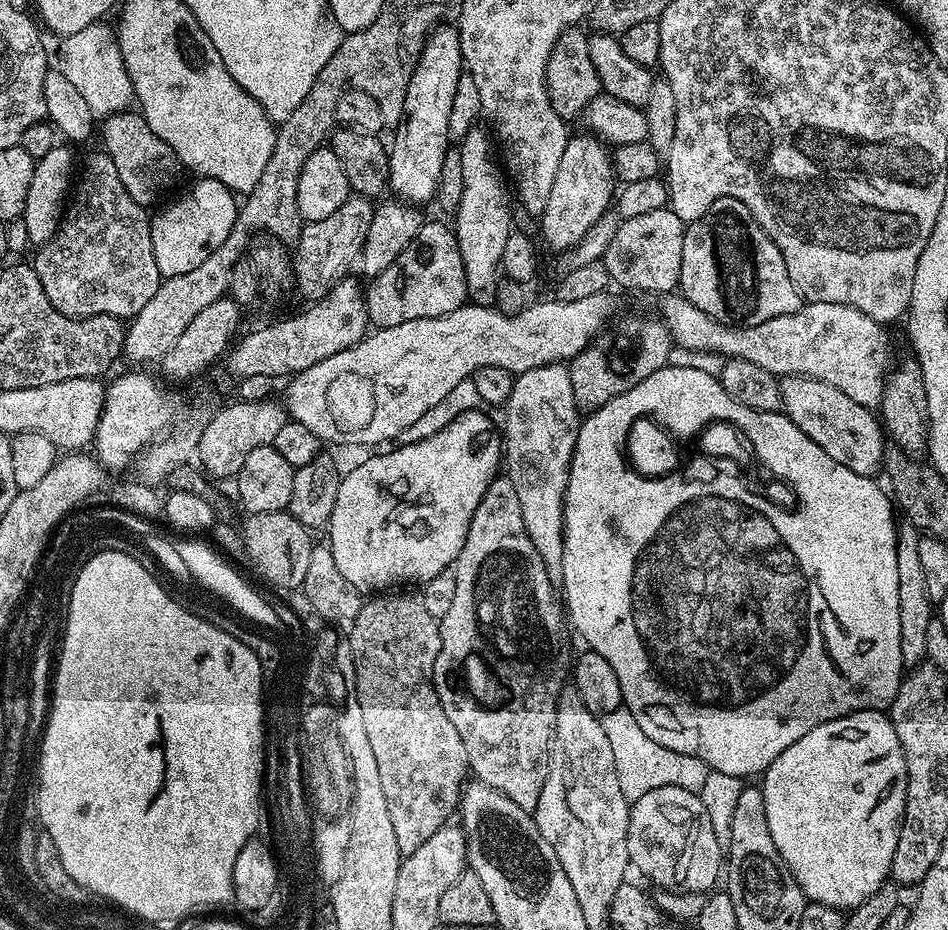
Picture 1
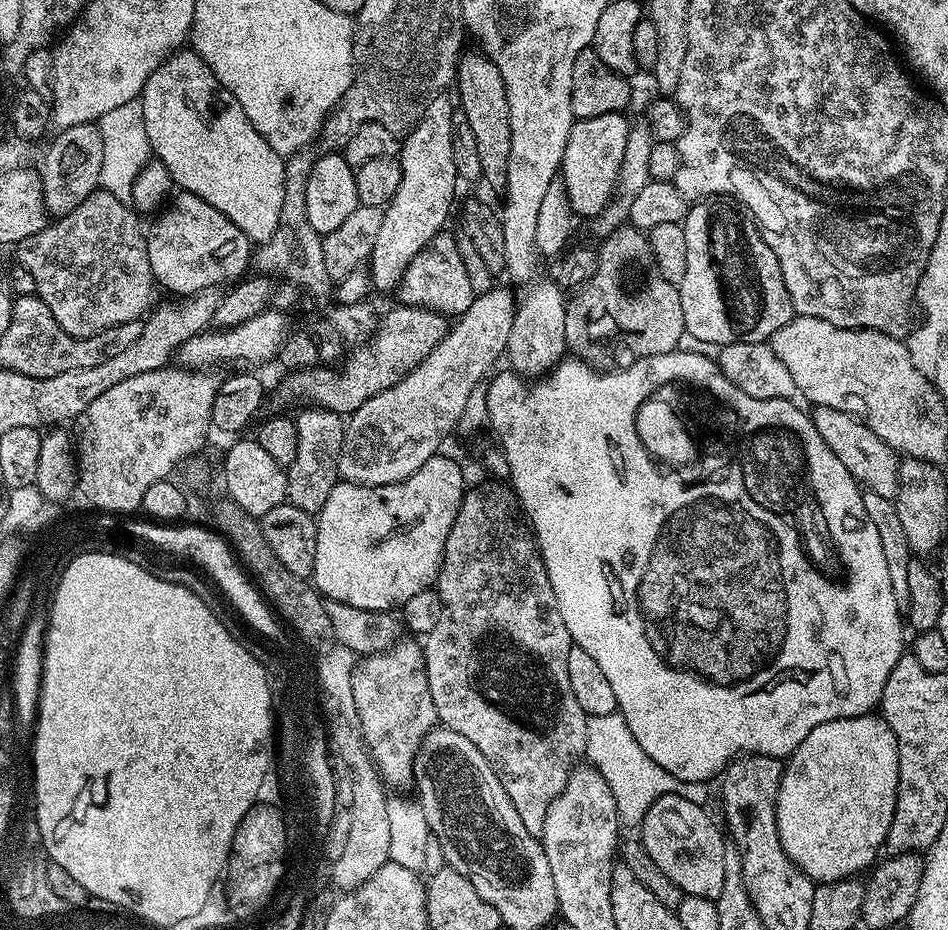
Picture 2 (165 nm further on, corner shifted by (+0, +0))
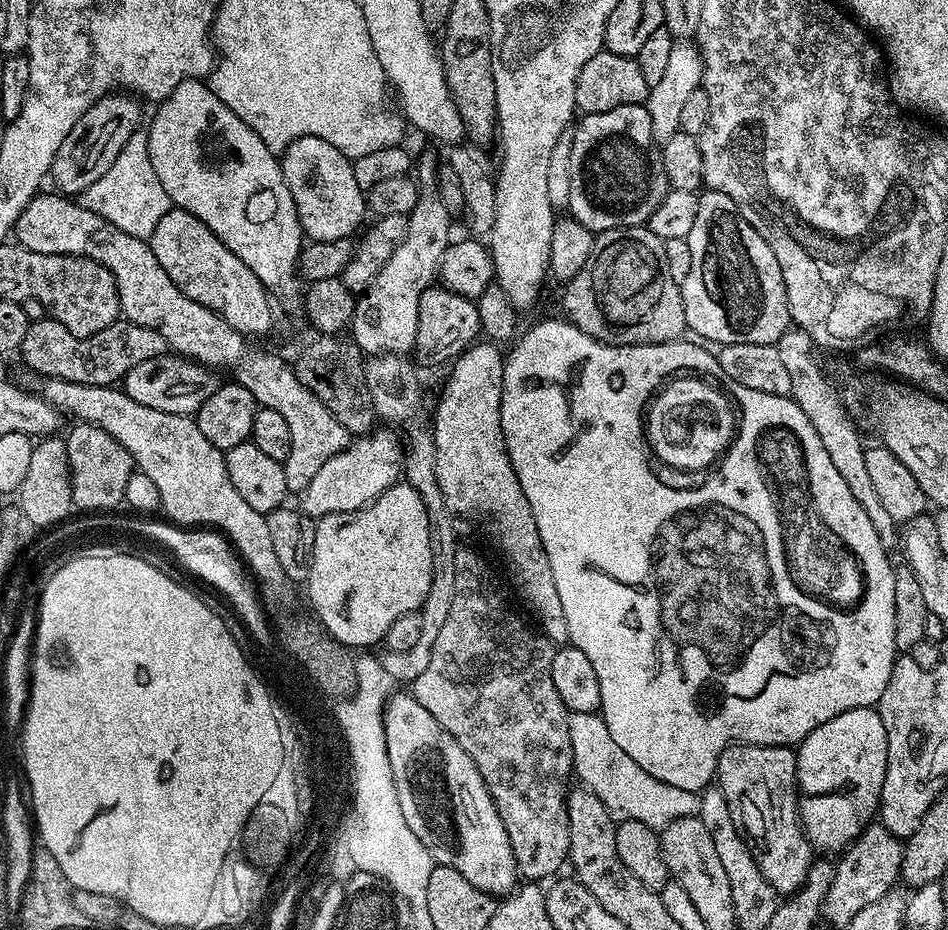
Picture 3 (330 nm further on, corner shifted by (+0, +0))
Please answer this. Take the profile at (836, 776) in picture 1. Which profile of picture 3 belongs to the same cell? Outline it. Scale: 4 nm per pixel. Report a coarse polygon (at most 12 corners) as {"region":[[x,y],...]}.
{"region":[[875,707],[795,749],[800,824],[839,853],[873,823],[888,765]]}

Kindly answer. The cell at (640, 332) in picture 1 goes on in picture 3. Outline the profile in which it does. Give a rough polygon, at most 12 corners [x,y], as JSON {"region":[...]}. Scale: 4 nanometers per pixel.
{"region":[[596,236],[567,281],[568,323],[603,344],[686,332],[664,241]]}

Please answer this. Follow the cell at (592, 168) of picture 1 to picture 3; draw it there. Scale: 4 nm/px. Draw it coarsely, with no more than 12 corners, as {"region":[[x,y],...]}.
{"region":[[647,107],[581,115],[567,211],[647,225],[670,190]]}

